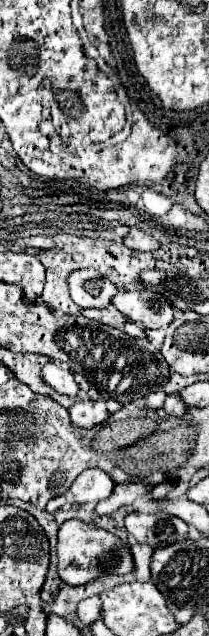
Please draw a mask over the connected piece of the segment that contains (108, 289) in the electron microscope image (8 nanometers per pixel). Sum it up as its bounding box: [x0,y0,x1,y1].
[67,269,117,309]

